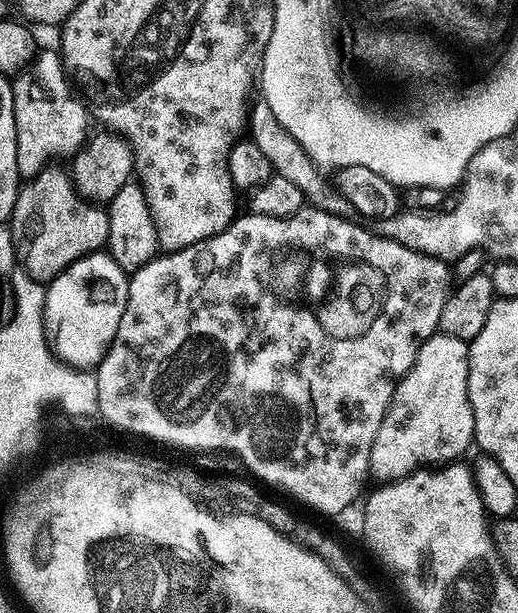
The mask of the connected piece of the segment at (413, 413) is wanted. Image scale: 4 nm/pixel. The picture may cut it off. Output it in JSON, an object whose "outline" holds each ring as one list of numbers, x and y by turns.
{"outline":[[432,335,419,349,415,357,415,365,407,369,407,373,397,382,395,393,385,411,383,421,379,425,379,433,375,437,375,445,371,449,369,462,370,476,381,485,395,483,398,479,406,479,414,471,432,468,460,460,461,454,468,447,474,446,473,430,475,421,471,413,471,401,467,393,467,377,469,376,469,345,459,337]]}

